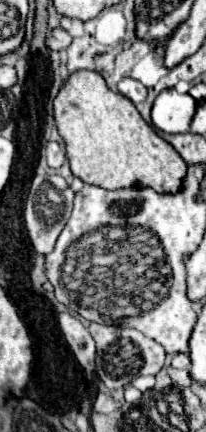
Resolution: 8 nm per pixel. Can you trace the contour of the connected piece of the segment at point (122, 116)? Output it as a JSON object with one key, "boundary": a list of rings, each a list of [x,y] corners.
{"boundary":[[[80,70],[68,78],[68,82],[64,84],[64,88],[54,100],[54,118],[56,118],[58,132],[66,144],[66,156],[70,160],[72,174],[78,176],[82,182],[106,190],[120,190],[120,188],[134,188],[134,186],[140,188],[148,186],[154,188],[154,192],[166,192],[166,194],[174,194],[182,190],[188,164],[182,160],[182,156],[178,156],[178,152],[174,152],[174,148],[170,148],[170,144],[166,144],[166,140],[162,140],[154,132],[154,128],[148,122],[144,122],[136,106],[126,96],[108,90],[104,78],[98,72]]]}

